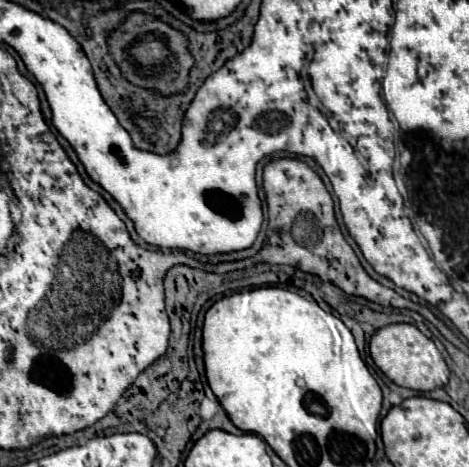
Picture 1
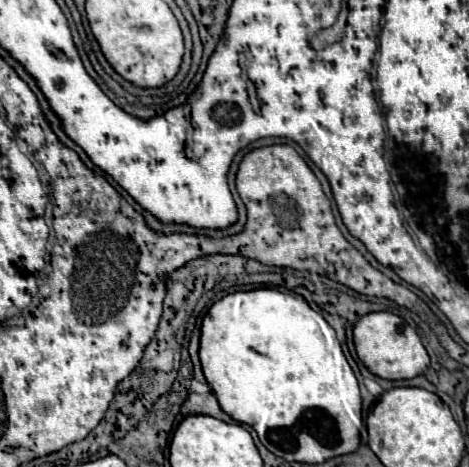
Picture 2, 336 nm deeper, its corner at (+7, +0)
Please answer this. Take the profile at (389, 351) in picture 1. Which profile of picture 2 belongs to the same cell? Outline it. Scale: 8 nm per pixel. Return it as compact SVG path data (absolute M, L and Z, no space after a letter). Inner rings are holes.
M379 311L379 313L369 313L361 317L353 329L353 341L363 365L381 379L391 379L391 381L413 379L417 375L423 375L429 367L429 355L417 331L393 313Z

